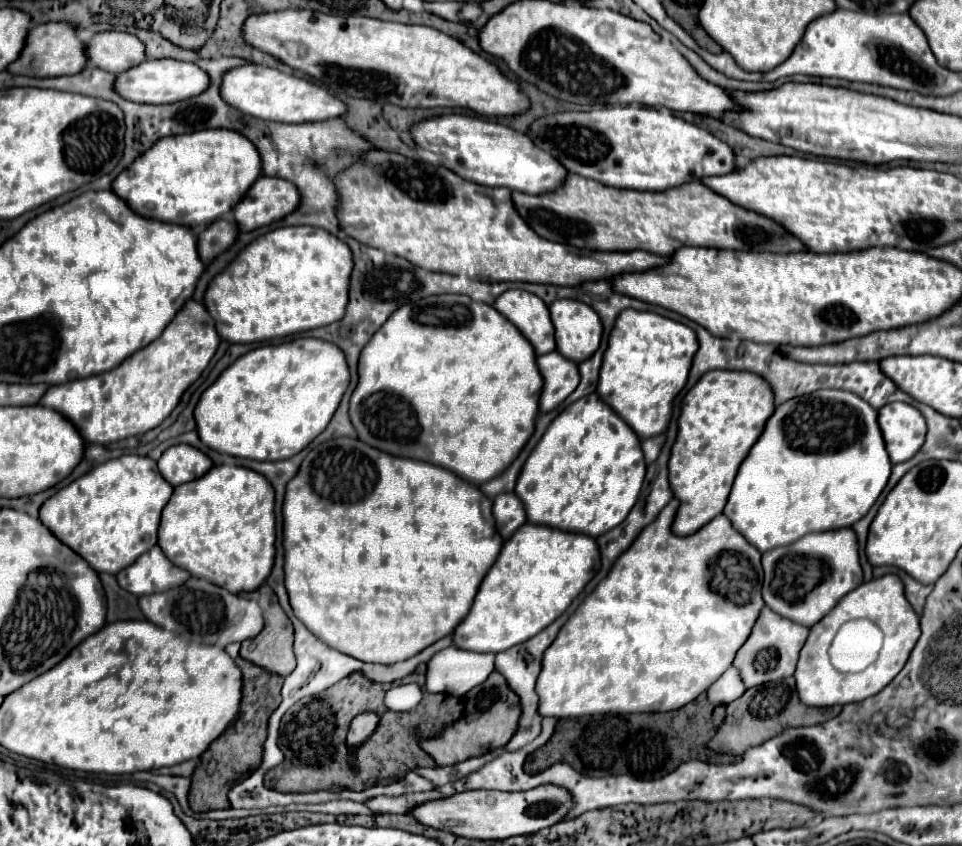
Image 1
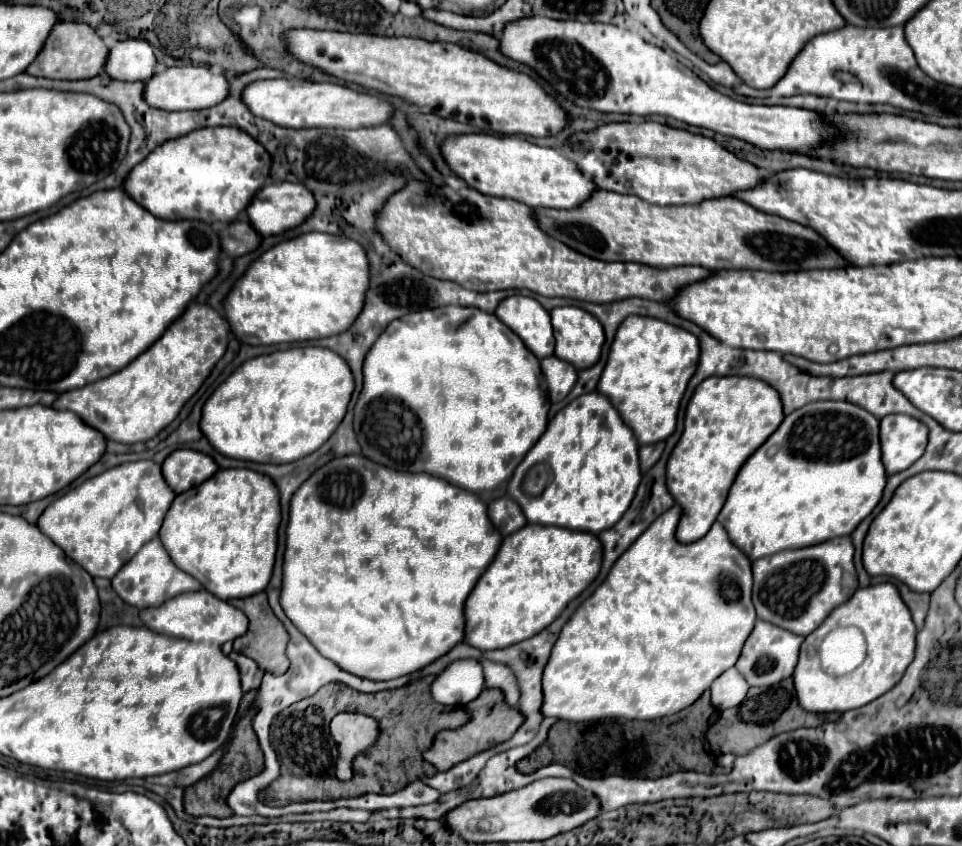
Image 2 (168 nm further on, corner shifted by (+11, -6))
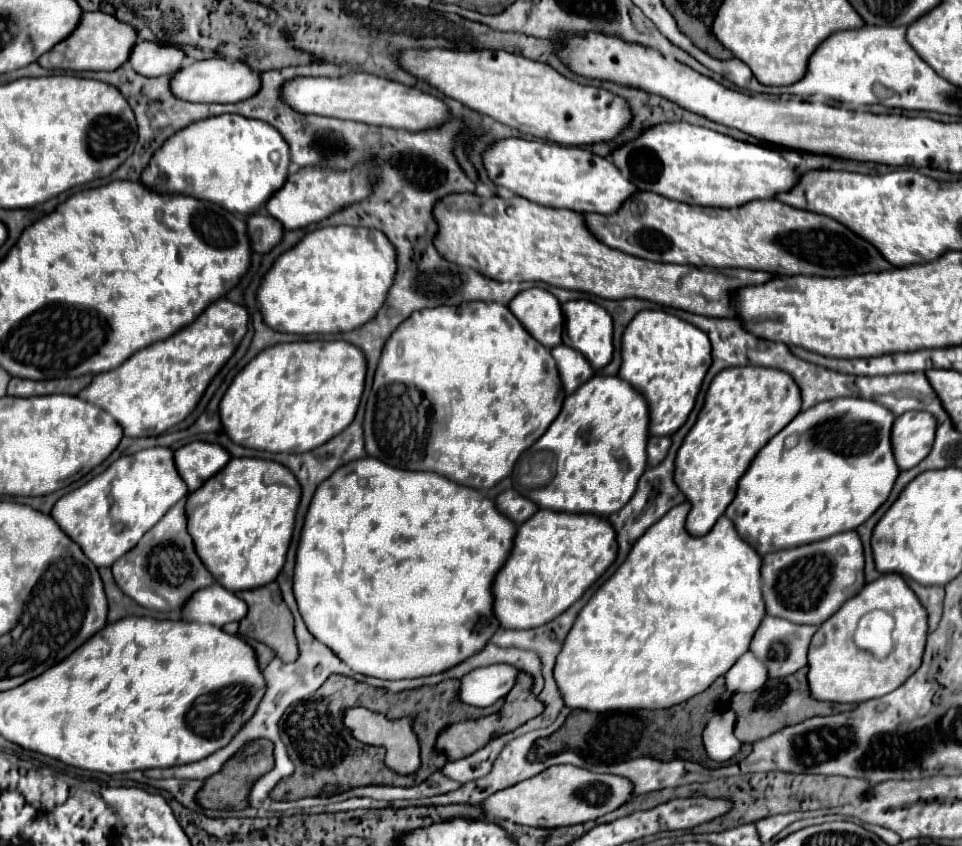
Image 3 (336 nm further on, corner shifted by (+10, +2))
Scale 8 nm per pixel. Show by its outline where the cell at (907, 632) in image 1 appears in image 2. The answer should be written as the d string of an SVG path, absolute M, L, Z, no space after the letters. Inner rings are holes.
M890 582L858 588L858 592L852 594L848 602L836 606L836 610L832 610L832 614L828 614L828 618L812 634L806 636L800 648L796 670L792 674L798 704L808 712L846 712L860 708L888 692L900 680L900 676L914 658L914 646L916 646L916 626L906 604L898 594L898 588ZM836 626L858 626L864 632L867 644L864 664L858 666L854 672L838 678L828 676L824 672L821 660L818 660L820 642Z

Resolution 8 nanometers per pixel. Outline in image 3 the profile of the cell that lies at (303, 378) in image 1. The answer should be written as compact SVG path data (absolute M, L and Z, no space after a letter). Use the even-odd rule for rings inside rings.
M345 340L275 344L259 352L225 392L219 414L227 436L241 446L267 452L309 452L353 422L363 390L367 362Z

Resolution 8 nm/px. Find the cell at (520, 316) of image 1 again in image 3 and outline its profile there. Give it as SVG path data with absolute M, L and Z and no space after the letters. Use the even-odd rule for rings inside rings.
M529 288L511 300L509 310L543 346L553 348L561 344L563 312L559 300L551 292L541 288Z

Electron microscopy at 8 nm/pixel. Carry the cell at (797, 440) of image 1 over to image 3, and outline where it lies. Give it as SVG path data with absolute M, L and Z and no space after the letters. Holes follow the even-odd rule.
M835 398L799 412L777 436L759 450L739 482L739 496L729 504L725 516L735 522L739 536L765 556L775 550L803 546L839 532L855 530L889 498L899 474L891 448L891 426L895 416L877 402L863 398ZM797 434L797 444L787 448L785 440Z

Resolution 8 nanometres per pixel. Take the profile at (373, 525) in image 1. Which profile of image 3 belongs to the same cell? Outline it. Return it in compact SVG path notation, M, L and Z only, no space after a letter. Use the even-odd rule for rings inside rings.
M371 456L361 458L357 462L351 462L335 470L331 478L319 484L311 500L311 506L305 516L299 548L297 548L297 564L295 564L295 576L293 576L293 592L299 604L299 612L309 632L319 642L329 646L351 670L359 674L387 678L387 680L403 680L403 678L421 678L421 676L447 672L449 668L479 654L485 648L485 644L491 640L491 636L501 628L493 612L491 586L493 586L495 574L501 570L501 566L509 558L515 532L517 532L517 526L513 526L513 522L509 522L509 518L505 518L497 510L495 502L491 502L489 498L483 498L475 488L461 486L435 472L407 472L407 470L391 468L385 462Z

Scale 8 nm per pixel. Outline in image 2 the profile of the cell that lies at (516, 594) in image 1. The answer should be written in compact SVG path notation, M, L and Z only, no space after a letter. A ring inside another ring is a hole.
M526 524L514 534L502 540L502 546L482 574L474 590L470 592L464 608L466 624L464 624L464 644L478 648L480 652L508 648L510 644L518 644L526 638L532 638L536 632L542 632L546 626L554 622L554 618L566 608L566 604L576 598L600 572L602 564L602 546L594 534L560 530L556 526L540 526Z

